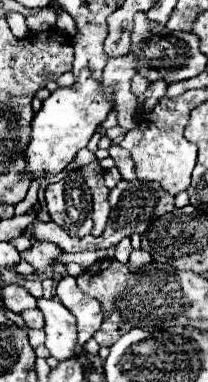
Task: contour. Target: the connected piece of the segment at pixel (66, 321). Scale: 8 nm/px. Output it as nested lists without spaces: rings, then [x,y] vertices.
[[[37,298],[37,308],[45,316],[45,346],[57,360],[67,360],[77,348],[75,316],[55,298]]]

